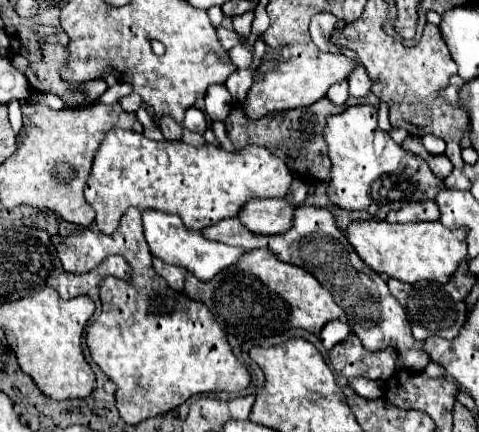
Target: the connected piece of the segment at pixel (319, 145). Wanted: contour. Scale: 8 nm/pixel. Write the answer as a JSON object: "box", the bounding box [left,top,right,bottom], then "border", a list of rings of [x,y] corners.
{"box":[224,98,346,184],"border":[[[322,98],[322,100],[314,102],[312,106],[286,110],[286,112],[272,112],[258,120],[250,120],[242,114],[240,108],[234,108],[230,112],[230,116],[224,120],[224,124],[226,124],[228,138],[232,140],[232,144],[236,148],[246,148],[250,144],[262,146],[262,148],[274,152],[274,156],[278,156],[280,160],[284,160],[286,166],[300,178],[318,180],[318,182],[326,184],[328,172],[330,172],[330,158],[326,152],[326,142],[322,138],[322,130],[326,126],[326,118],[330,114],[342,112],[344,108],[346,106],[336,106],[328,98]]]}

